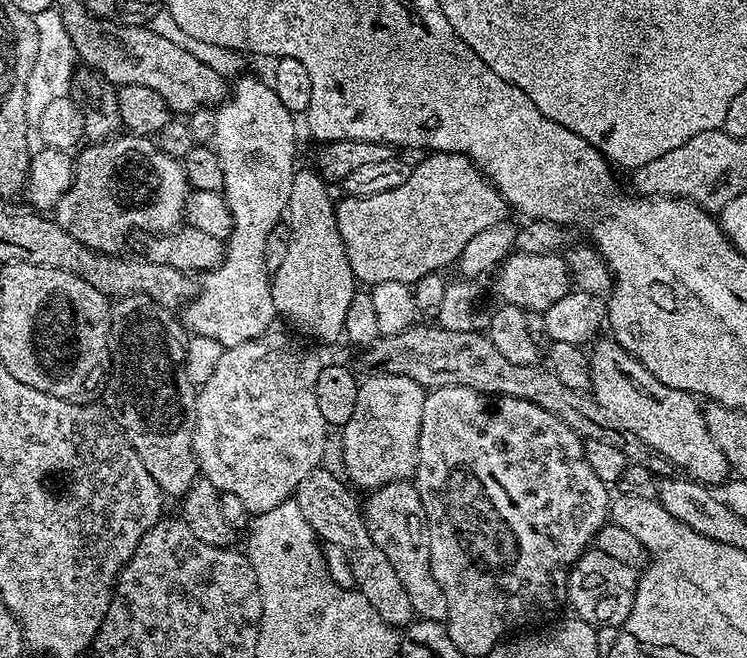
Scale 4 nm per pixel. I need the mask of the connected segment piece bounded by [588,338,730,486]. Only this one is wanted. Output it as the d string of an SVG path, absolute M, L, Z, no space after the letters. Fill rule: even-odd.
M611 338L597 339L591 345L588 368L591 397L622 426L626 426L631 433L638 434L638 437L642 438L646 445L667 458L676 470L684 471L681 473L687 479L696 480L700 484L709 486L719 486L729 479L730 469L726 462L726 454L722 454L722 450L718 450L717 444L714 443L714 438L710 438L710 430L706 430L701 401L693 393L674 390L670 386L658 382L658 378L654 378L654 374L650 374L650 370L646 370L646 366L642 366L642 362L638 362L623 346Z

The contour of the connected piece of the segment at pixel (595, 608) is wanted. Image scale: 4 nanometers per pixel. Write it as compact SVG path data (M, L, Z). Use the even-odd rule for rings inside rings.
M589 550L580 557L568 573L567 603L577 617L593 626L619 629L626 622L636 597L637 569L618 562L615 558L597 550Z

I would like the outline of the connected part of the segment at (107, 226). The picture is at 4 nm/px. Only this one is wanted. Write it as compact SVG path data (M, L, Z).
M117 134L110 140L101 140L99 142L89 143L87 146L79 149L78 155L74 160L74 171L72 174L72 184L66 190L66 194L62 194L60 201L56 203L54 209L54 219L56 223L62 226L62 230L66 230L66 234L74 234L74 238L78 238L78 242L82 242L87 248L93 248L96 252L105 254L116 254L121 251L120 247L124 244L124 239L131 234L132 228L141 228L147 234L163 234L172 231L173 228L181 227L184 220L184 204L188 201L188 179L184 173L184 165L181 161L170 158L170 154L166 154L159 148L155 139L147 136L134 136L131 134Z

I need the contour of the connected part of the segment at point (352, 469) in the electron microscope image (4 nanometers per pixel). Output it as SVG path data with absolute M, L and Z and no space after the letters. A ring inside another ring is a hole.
M381 372L369 375L361 381L354 414L351 415L351 422L348 425L350 460L344 464L347 470L345 477L353 487L364 488L363 491L369 492L390 482L411 479L415 475L425 395L424 387L408 377Z

